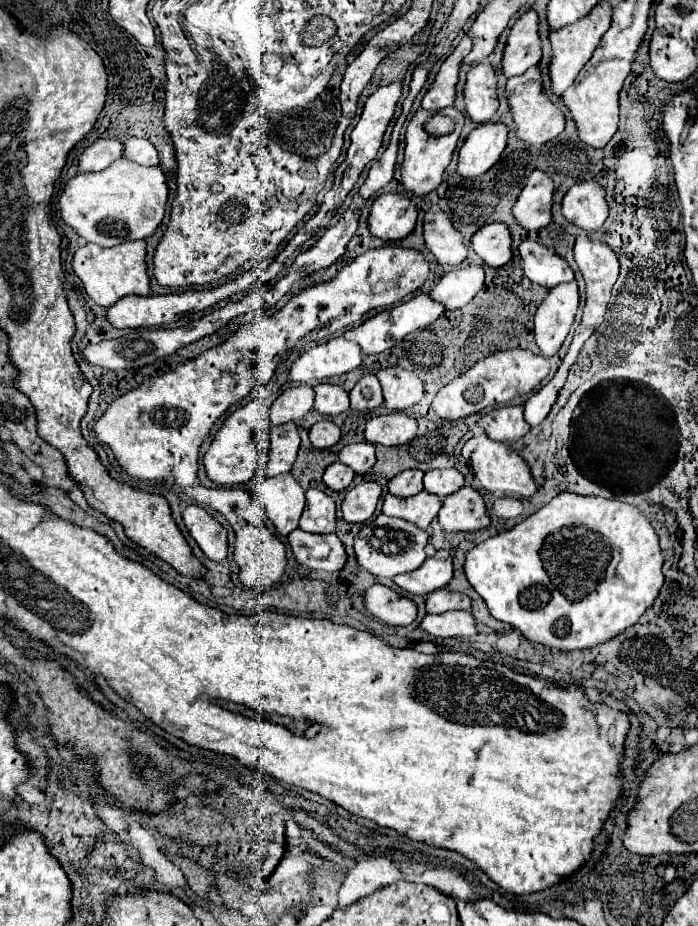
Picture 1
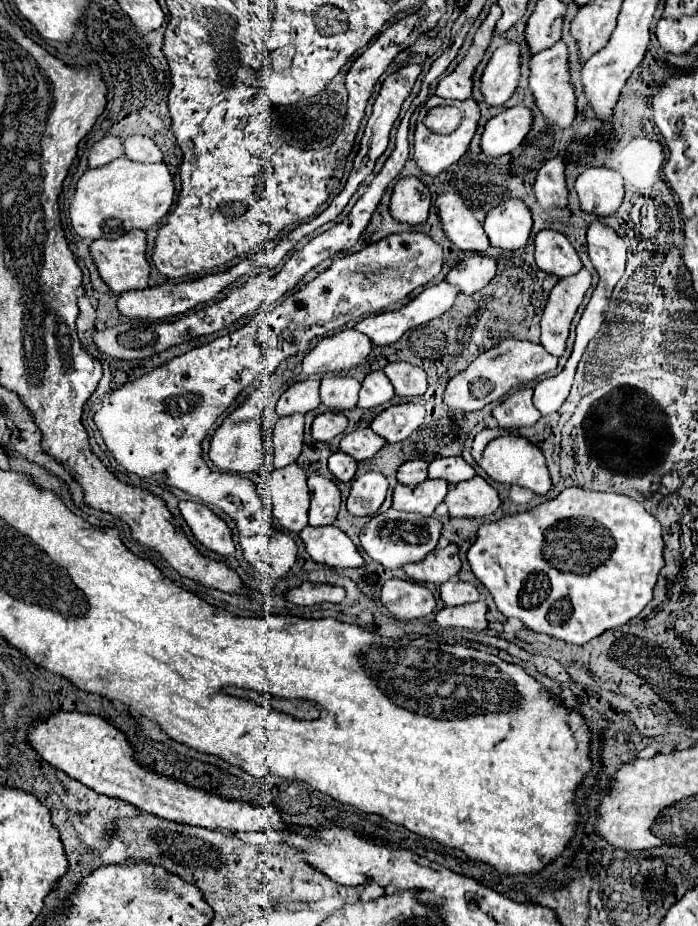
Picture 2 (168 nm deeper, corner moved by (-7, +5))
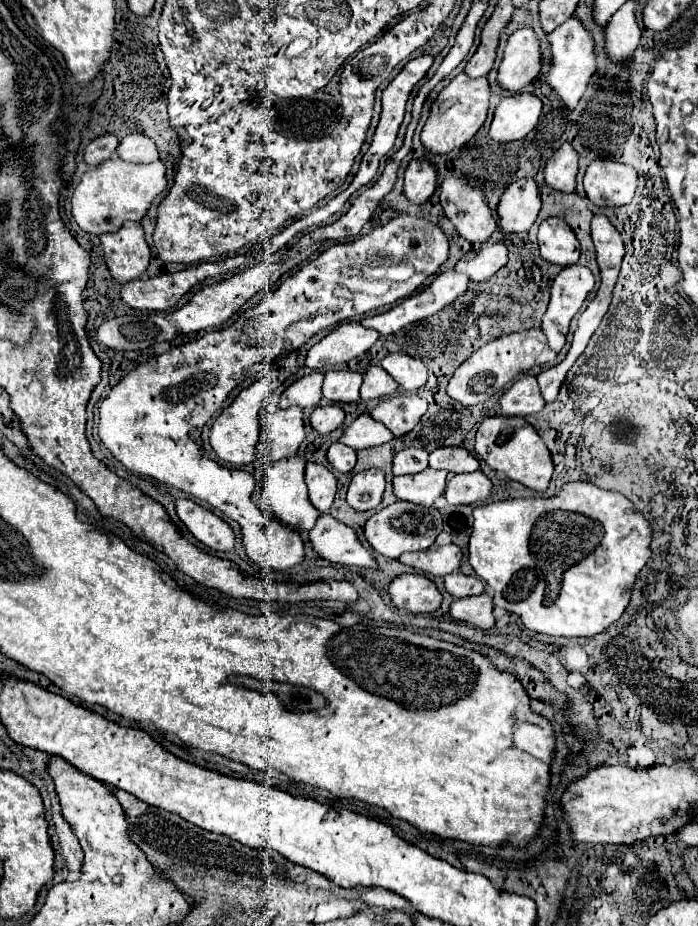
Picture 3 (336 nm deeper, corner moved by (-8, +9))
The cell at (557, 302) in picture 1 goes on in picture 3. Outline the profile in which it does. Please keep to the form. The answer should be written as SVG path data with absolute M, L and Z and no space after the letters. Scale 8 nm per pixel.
M573 264L573 266L567 266L563 268L557 278L553 280L553 286L551 286L551 300L549 300L549 306L547 306L547 312L543 316L543 334L547 336L547 342L549 342L549 348L559 352L565 344L565 336L569 332L569 322L571 318L579 312L579 308L583 306L587 294L593 290L595 286L595 280L593 280L593 274L587 266L581 266L581 264Z

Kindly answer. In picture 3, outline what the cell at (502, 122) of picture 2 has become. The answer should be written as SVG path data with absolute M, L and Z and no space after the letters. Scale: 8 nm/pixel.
M517 92L507 96L495 108L495 116L489 128L489 138L507 144L523 140L535 126L541 114L541 100L531 92Z

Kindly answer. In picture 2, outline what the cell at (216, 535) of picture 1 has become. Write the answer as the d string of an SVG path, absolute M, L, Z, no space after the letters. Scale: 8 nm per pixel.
M184 500L178 504L178 508L180 508L182 518L190 526L194 538L202 546L206 546L208 550L220 556L234 554L234 542L232 542L230 528L210 508L206 508L200 502L184 502Z

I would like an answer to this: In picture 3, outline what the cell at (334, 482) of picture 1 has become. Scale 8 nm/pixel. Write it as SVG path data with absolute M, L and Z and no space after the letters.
M335 442L335 444L329 448L329 452L327 452L327 460L329 460L329 464L331 464L335 470L347 474L347 472L351 472L353 466L355 466L355 450L353 450L353 448L347 448L347 446L341 444L341 442Z

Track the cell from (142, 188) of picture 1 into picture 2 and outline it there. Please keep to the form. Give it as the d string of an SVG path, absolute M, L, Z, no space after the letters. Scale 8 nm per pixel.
M120 156L106 166L86 170L70 202L70 222L82 240L94 242L98 238L120 238L126 232L138 228L148 230L154 226L172 206L174 182L164 162L138 164Z

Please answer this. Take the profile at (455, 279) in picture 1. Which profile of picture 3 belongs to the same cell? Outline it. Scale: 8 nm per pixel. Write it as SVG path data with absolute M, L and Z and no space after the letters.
M485 244L475 252L467 252L455 264L455 270L467 274L471 282L483 282L505 264L507 264L507 248L503 244Z

